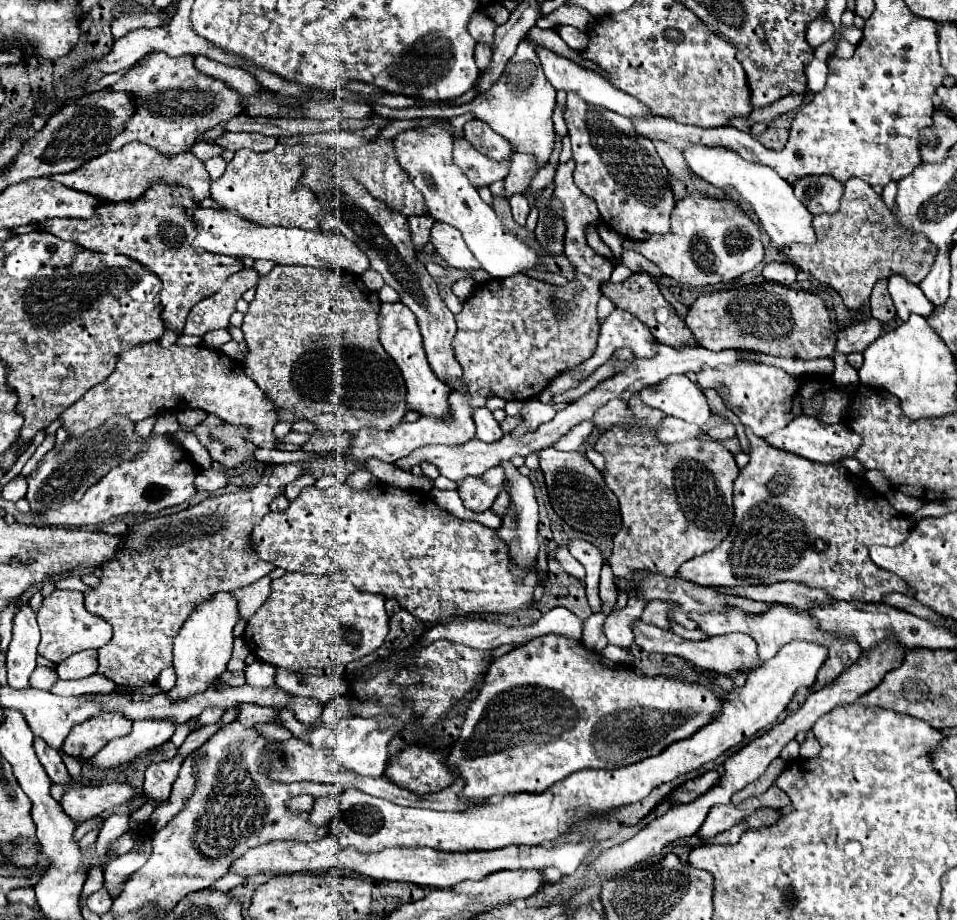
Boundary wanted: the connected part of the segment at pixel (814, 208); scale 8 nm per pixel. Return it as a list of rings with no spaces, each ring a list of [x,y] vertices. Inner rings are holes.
[[[805,176],[793,188],[811,214],[833,214],[839,210],[843,184],[831,176]]]

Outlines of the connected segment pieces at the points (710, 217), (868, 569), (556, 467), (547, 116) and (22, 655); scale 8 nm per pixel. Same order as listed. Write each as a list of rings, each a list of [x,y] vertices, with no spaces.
[[[699,192],[687,194],[681,198],[671,214],[671,230],[665,236],[653,236],[645,242],[631,242],[623,240],[623,250],[635,250],[643,254],[647,260],[651,260],[665,276],[687,284],[687,286],[707,286],[707,284],[719,284],[733,280],[749,270],[753,270],[763,260],[763,244],[761,244],[761,232],[759,226],[745,214],[745,210],[733,202],[731,198],[709,198]]]
[[[747,430],[751,442],[751,460],[735,480],[735,524],[729,536],[711,552],[685,562],[677,576],[699,586],[757,586],[773,582],[803,582],[813,588],[823,588],[835,600],[857,600],[867,604],[881,604],[885,594],[899,592],[915,596],[915,592],[891,574],[875,566],[869,558],[869,546],[897,546],[911,534],[913,518],[897,512],[883,494],[875,492],[861,476],[851,474],[841,464],[819,464],[791,452],[769,446],[763,438]]]
[[[553,448],[539,450],[541,470],[545,474],[549,500],[553,510],[573,528],[591,536],[615,536],[621,530],[621,514],[615,494],[607,488],[603,474],[579,452],[557,452]]]
[[[521,42],[517,46],[517,52],[507,62],[507,68],[503,76],[491,86],[487,94],[481,94],[479,98],[471,100],[463,106],[423,106],[406,109],[393,109],[384,105],[372,104],[376,115],[382,115],[391,119],[409,120],[414,118],[453,118],[461,116],[465,112],[473,112],[475,118],[487,122],[499,136],[507,138],[511,142],[511,148],[521,154],[531,154],[535,162],[547,164],[553,144],[555,144],[555,130],[553,130],[553,106],[555,106],[555,88],[549,84],[549,80],[543,74],[541,62],[529,42]]]
[[[23,604],[13,618],[13,640],[7,650],[7,684],[11,688],[29,688],[29,676],[35,670],[39,646],[39,626],[35,612]]]

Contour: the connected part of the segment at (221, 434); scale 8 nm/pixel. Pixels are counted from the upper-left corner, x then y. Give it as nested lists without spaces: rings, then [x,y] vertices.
[[[209,414],[199,426],[191,428],[191,434],[195,434],[197,440],[209,450],[213,460],[225,464],[227,468],[235,468],[253,458],[255,446],[243,440],[247,432],[243,432],[241,426],[221,422],[213,414]]]

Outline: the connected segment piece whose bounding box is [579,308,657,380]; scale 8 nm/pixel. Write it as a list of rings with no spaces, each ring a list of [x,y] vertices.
[[[615,308],[609,318],[601,324],[599,330],[599,342],[595,348],[595,354],[583,362],[581,370],[581,380],[585,380],[595,368],[605,364],[609,356],[615,352],[615,348],[627,346],[635,352],[635,356],[651,356],[655,350],[657,340],[651,336],[649,328],[639,322],[633,314]]]

